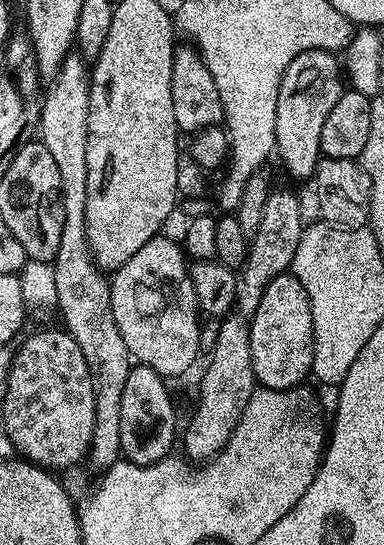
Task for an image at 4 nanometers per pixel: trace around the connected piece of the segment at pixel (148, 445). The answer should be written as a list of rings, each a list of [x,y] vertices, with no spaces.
[[[141,364],[131,365],[128,380],[124,383],[124,396],[120,396],[120,448],[121,457],[137,466],[151,466],[167,457],[174,446],[174,402],[166,391],[162,375]]]

